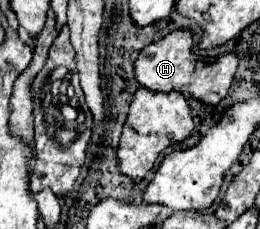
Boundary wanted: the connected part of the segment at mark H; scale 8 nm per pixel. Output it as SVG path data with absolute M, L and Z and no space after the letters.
M176 28L164 38L148 44L136 58L136 80L140 82L140 86L158 92L178 90L184 94L192 94L206 104L216 106L230 90L230 84L238 70L238 54L226 52L218 56L214 62L206 64L198 60L192 46L194 46L194 34L188 28Z

